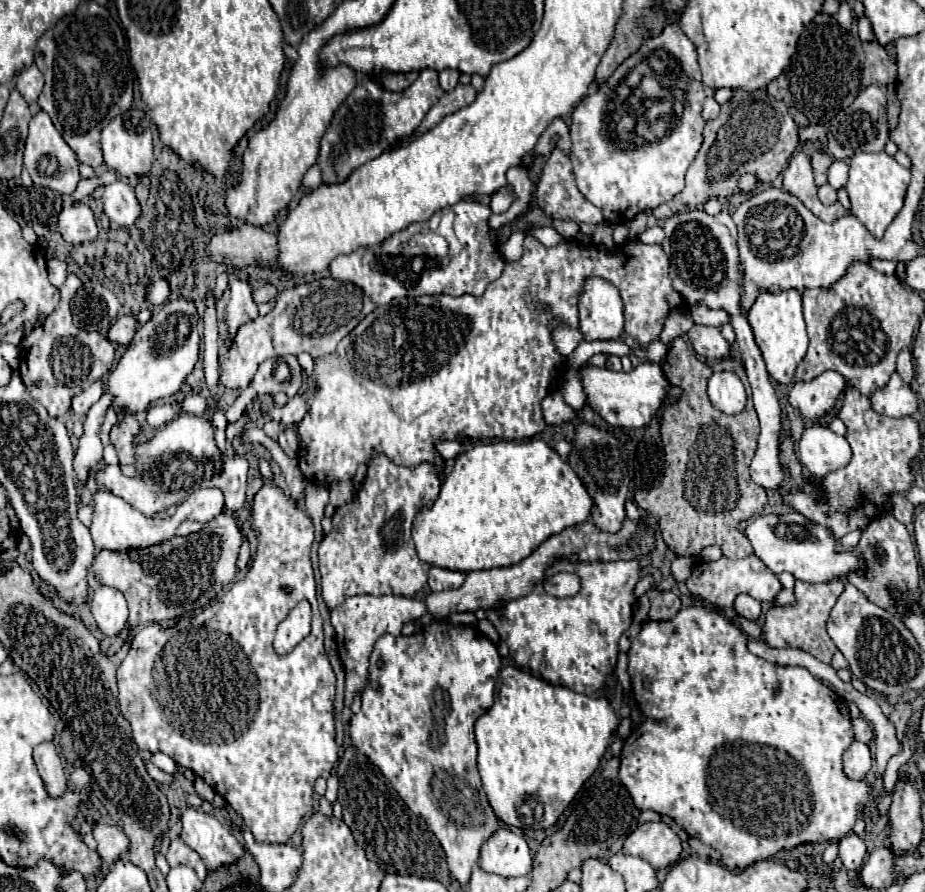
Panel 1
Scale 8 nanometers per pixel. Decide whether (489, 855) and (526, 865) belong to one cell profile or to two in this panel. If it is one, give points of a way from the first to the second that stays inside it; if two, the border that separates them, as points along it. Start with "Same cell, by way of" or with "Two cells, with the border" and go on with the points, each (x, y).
Same cell, by way of (507, 858)

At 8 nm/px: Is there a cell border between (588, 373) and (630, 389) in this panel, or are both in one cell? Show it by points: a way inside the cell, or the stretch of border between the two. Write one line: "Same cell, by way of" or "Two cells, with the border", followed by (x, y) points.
Same cell, by way of (609, 391)

